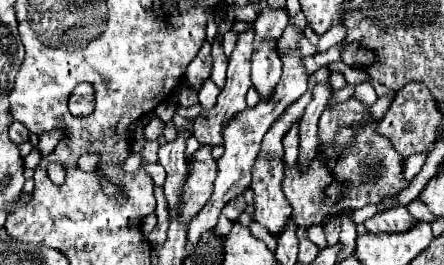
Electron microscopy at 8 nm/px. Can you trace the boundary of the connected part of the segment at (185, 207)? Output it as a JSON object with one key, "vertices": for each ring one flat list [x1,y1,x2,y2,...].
{"vertices":[[201,146,195,150,187,162,187,178,183,184,183,190,179,194,179,204,177,204,177,218,181,224,189,224,193,216,205,206,213,192,213,180,215,180,215,160,211,156,209,146]]}

